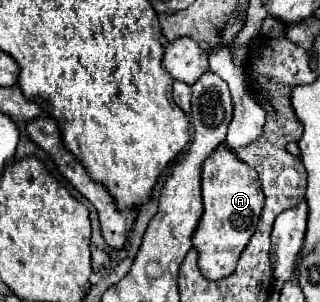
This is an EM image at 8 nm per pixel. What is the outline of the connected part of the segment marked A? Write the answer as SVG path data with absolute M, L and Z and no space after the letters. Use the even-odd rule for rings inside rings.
M223 143L203 163L203 215L191 243L199 255L199 271L207 279L223 279L235 271L263 209L263 191L257 171L229 151L231 149Z

